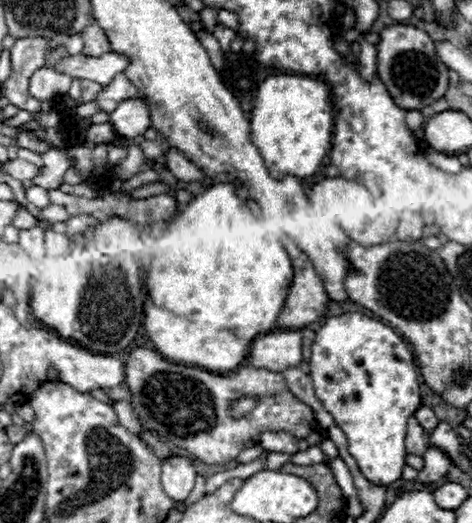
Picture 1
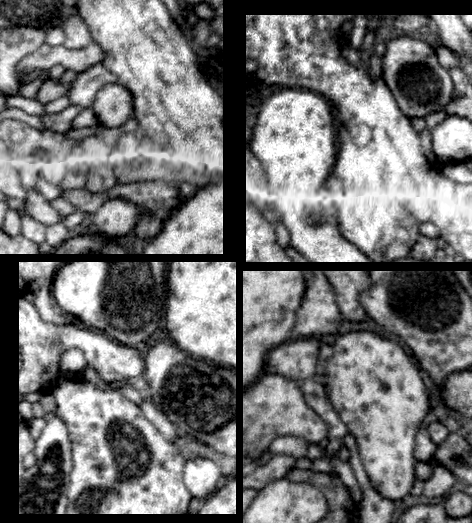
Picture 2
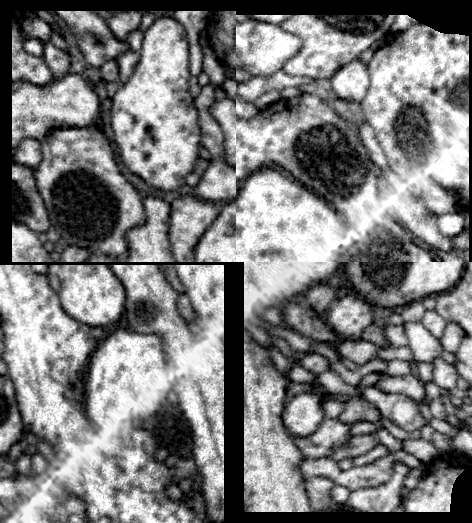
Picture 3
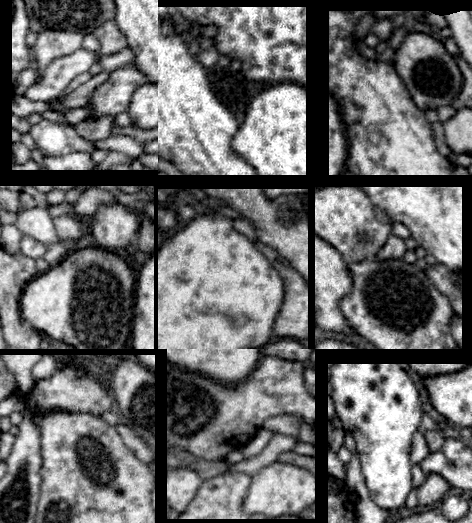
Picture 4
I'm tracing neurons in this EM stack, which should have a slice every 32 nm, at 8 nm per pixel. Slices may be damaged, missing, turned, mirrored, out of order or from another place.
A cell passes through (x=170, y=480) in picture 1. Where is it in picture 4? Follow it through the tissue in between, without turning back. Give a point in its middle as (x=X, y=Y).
(x=182, y=485)

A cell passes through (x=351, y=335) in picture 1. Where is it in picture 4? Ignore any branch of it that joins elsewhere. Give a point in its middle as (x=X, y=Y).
(x=377, y=401)

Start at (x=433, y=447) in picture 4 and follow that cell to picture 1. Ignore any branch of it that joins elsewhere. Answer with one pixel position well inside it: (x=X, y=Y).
(x=428, y=419)

